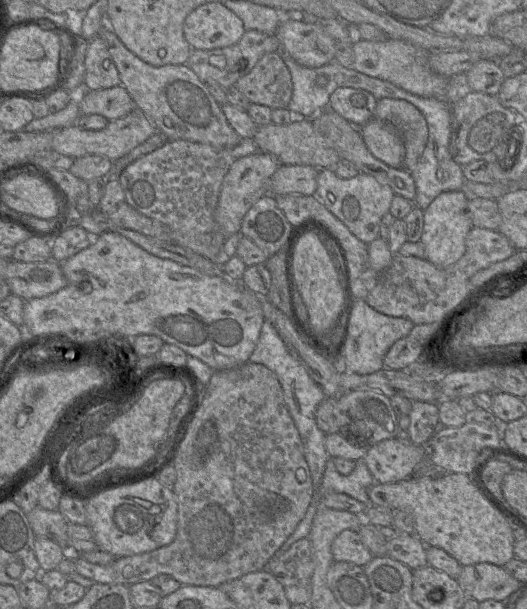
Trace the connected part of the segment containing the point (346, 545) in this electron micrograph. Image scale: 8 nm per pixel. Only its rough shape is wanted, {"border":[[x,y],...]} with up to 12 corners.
{"border":[[357,530],[333,541],[335,562],[360,567],[373,558]]}

